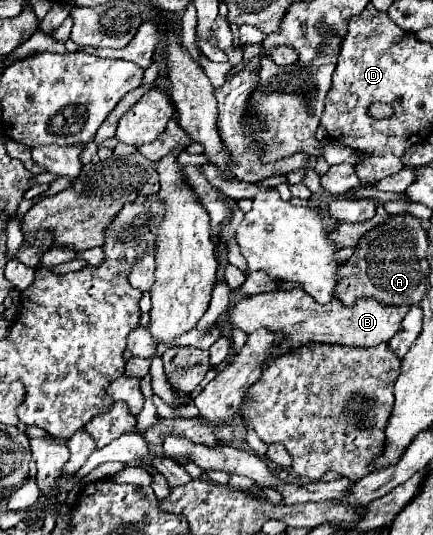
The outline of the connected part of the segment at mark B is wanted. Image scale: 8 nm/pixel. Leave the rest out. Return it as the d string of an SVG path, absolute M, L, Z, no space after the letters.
M294 288L288 292L276 290L240 300L236 308L228 314L228 326L236 326L246 334L252 334L258 328L282 330L286 334L282 346L288 348L298 348L310 342L370 348L386 344L392 336L396 336L402 330L402 318L408 310L410 306L388 306L374 298L358 298L352 306L344 306L338 298L330 300L328 304L320 304L302 288Z

